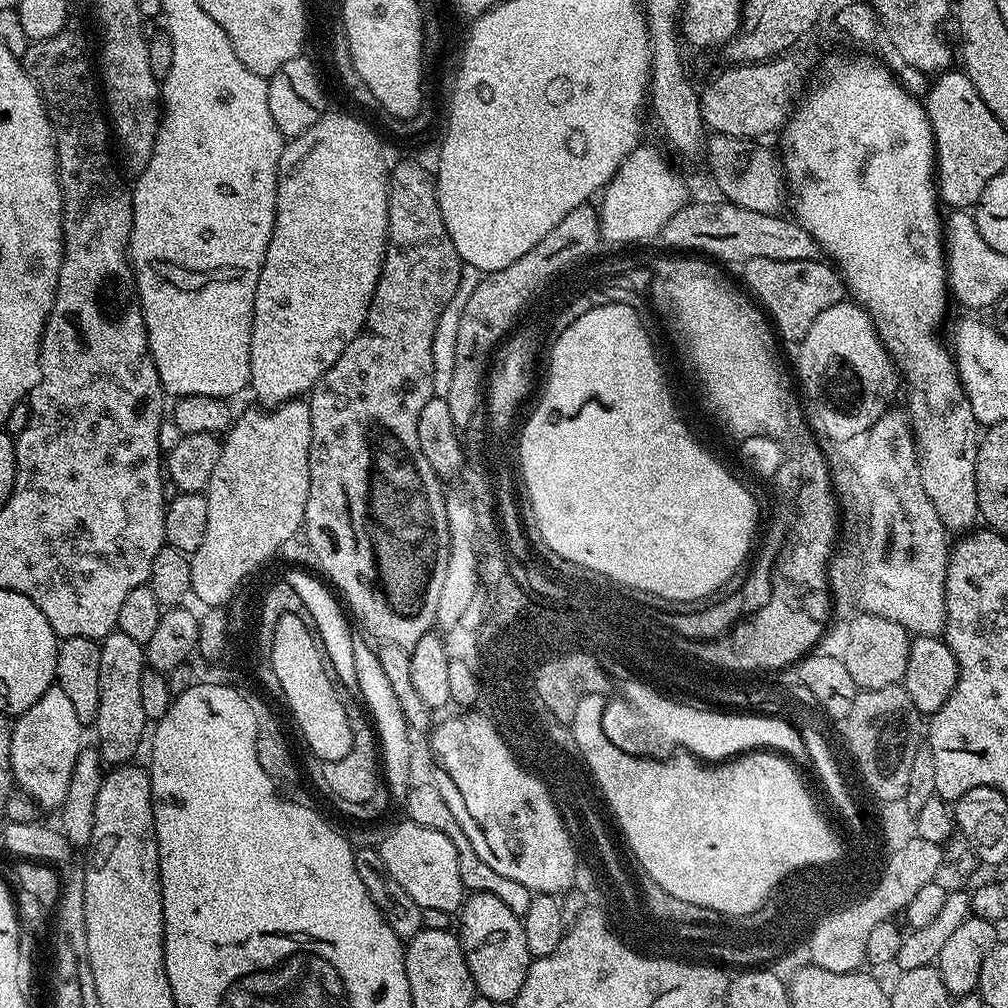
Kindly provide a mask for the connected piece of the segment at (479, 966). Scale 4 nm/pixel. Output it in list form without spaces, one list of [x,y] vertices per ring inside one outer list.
[[[485,892],[471,893],[465,899],[458,919],[460,949],[470,970],[470,978],[476,983],[477,993],[490,998],[498,1006],[507,1005],[518,990],[522,990],[522,982],[526,982],[528,967],[534,959],[526,946],[523,919],[516,916],[510,906],[494,898],[494,894]]]

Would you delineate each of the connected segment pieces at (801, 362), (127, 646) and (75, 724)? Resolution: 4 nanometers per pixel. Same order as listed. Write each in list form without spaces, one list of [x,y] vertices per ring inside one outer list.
[[[841,302],[830,306],[830,310],[822,310],[822,314],[814,318],[814,326],[810,326],[803,340],[799,341],[798,348],[800,353],[796,356],[794,376],[803,396],[803,411],[813,433],[821,437],[824,435],[830,442],[848,439],[869,430],[884,412],[889,411],[891,404],[888,403],[895,398],[896,387],[901,387],[902,377],[891,354],[884,348],[880,335],[876,333],[871,318],[859,304]]]
[[[119,630],[112,632],[103,640],[100,645],[100,666],[98,674],[98,698],[100,705],[96,711],[96,722],[94,731],[100,735],[100,744],[98,751],[100,759],[108,766],[124,766],[129,763],[128,760],[140,748],[140,743],[145,743],[146,733],[150,728],[150,721],[146,710],[142,710],[142,697],[138,682],[142,680],[142,674],[146,670],[146,648],[145,645],[134,642],[134,638],[122,634]]]
[[[53,686],[46,690],[46,694],[42,698],[38,698],[38,702],[34,702],[34,706],[30,706],[30,710],[26,710],[22,715],[15,717],[12,724],[12,737],[10,738],[10,766],[12,767],[12,778],[15,787],[19,791],[24,792],[27,796],[31,796],[32,800],[41,809],[52,808],[52,810],[59,810],[66,802],[66,792],[70,790],[70,774],[74,774],[74,762],[78,762],[78,754],[82,750],[82,745],[85,743],[84,732],[86,732],[85,725],[78,722],[78,714],[74,711],[74,706],[70,703],[70,698],[66,698],[60,694],[59,687]]]

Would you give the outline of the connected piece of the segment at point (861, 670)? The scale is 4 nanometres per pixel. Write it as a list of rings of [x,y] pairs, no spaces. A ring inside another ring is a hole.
[[[861,611],[859,615],[849,622],[848,633],[844,636],[842,658],[850,678],[854,678],[860,690],[882,690],[886,686],[900,684],[906,674],[906,662],[910,662],[913,637],[896,620],[866,611]]]

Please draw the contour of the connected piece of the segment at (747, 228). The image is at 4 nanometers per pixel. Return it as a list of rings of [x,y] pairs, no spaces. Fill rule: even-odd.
[[[692,202],[680,208],[663,228],[660,238],[669,249],[699,254],[715,261],[730,262],[736,266],[750,258],[774,258],[775,260],[818,260],[822,253],[820,243],[791,219],[780,220],[779,215],[758,213],[732,204],[718,202]]]

